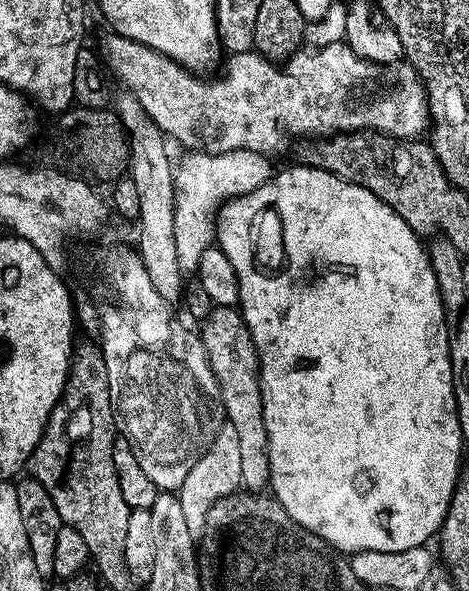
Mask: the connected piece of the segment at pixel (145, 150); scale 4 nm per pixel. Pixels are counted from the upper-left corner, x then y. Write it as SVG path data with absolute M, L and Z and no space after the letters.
M121 94L115 105L117 117L129 137L129 166L135 187L139 190L139 214L137 220L141 224L141 246L139 253L147 275L151 278L151 286L167 303L176 305L182 299L183 289L187 283L186 273L179 266L179 250L175 242L175 190L173 189L174 161L169 161L169 152L165 149L167 137L155 126L155 122L139 106L137 99L128 94Z

